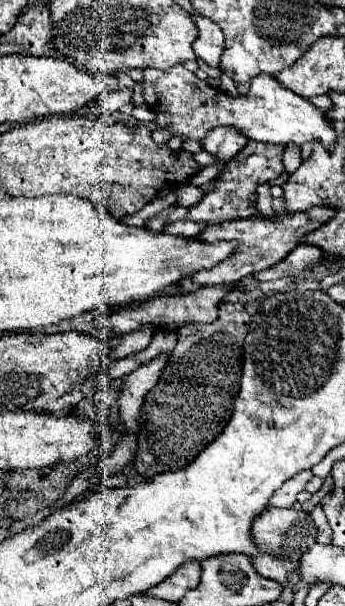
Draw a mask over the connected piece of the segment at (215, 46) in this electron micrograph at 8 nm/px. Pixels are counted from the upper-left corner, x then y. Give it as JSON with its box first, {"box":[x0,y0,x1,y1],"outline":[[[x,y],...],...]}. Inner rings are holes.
{"box":[193,16,225,68],"outline":[[[195,16],[195,24],[199,28],[199,38],[193,42],[197,58],[213,68],[219,68],[219,60],[225,50],[225,38],[221,28],[205,16]]]}

